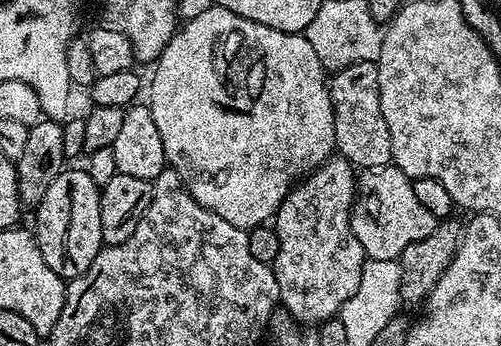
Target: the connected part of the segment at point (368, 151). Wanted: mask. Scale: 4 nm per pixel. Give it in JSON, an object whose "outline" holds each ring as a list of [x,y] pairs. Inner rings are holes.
{"outline":[[[363,61],[345,66],[330,77],[329,87],[338,155],[345,157],[359,170],[388,167],[392,163],[391,143],[389,126],[385,126],[385,114],[381,114],[377,63]]]}

